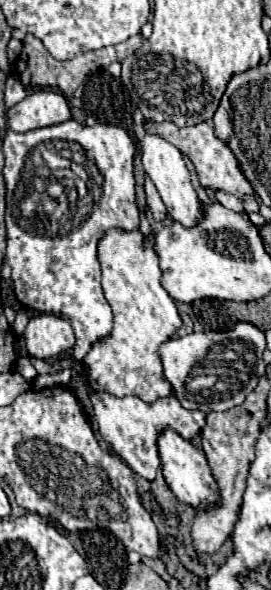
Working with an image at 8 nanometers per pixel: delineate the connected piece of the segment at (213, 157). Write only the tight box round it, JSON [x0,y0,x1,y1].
[142,120,254,198]

